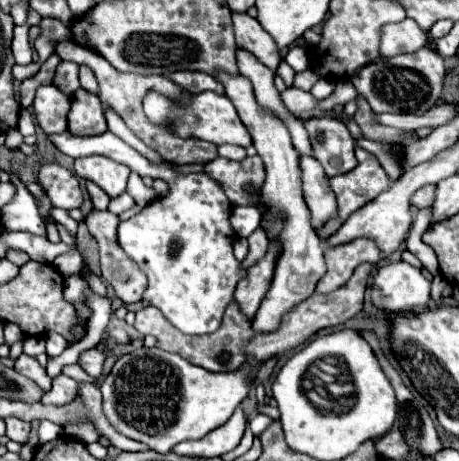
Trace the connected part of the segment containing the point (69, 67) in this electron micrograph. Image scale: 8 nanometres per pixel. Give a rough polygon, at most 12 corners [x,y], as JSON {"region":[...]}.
{"region":[[60,62],[52,84],[70,98],[80,88],[78,64]]}

